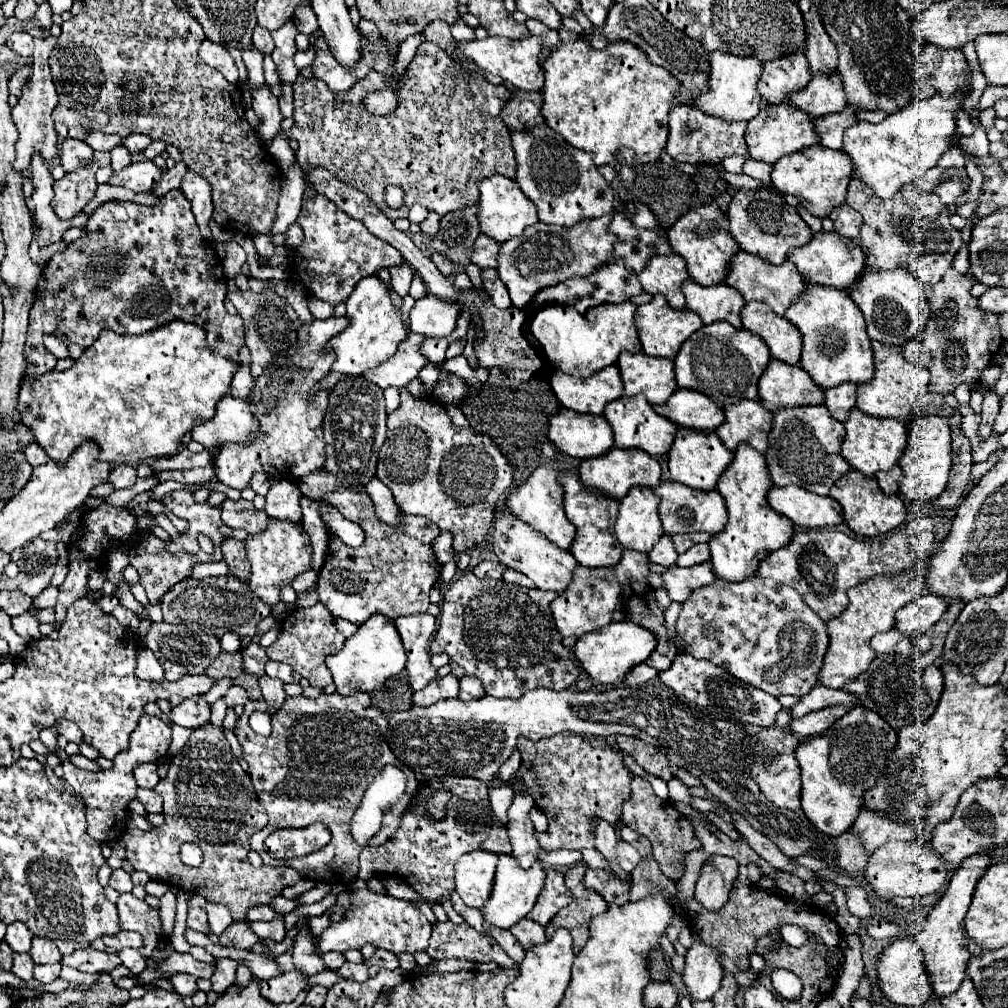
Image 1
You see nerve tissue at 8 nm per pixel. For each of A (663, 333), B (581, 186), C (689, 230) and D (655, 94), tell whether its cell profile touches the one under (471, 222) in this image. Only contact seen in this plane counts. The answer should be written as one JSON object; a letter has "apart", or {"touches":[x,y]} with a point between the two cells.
{"A":"apart","B":"apart","C":"apart","D":"apart"}

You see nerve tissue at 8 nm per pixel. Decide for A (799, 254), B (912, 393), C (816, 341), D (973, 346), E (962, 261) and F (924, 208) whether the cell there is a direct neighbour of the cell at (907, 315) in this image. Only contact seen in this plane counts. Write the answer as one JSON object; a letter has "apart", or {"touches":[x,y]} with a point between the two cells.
{"A":{"touches":[857,279]},"B":{"touches":[885,343]},"C":{"touches":[861,314]},"D":{"touches":[926,320]},"E":"apart","F":{"touches":[898,267]}}

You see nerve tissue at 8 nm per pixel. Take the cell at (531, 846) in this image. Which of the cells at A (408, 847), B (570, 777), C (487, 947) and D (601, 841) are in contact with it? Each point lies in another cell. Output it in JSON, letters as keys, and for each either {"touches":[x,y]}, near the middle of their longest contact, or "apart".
{"A":{"touches":[509,839]},"B":{"touches":[530,795]},"C":"apart","D":"apart"}

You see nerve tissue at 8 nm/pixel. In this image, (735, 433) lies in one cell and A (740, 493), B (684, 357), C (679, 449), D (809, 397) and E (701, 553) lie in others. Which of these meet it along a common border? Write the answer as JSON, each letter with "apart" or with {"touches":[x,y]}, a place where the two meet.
{"A":{"touches":[749,446]},"B":{"touches":[740,400]},"C":{"touches":[722,442]},"D":{"touches":[764,405]},"E":"apart"}

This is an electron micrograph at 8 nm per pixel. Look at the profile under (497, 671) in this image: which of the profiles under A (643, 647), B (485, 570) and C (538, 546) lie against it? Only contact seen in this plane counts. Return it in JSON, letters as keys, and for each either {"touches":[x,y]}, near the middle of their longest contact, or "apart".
{"A":{"touches":[574,659]},"B":{"touches":[485,577]},"C":{"touches":[545,590]}}

